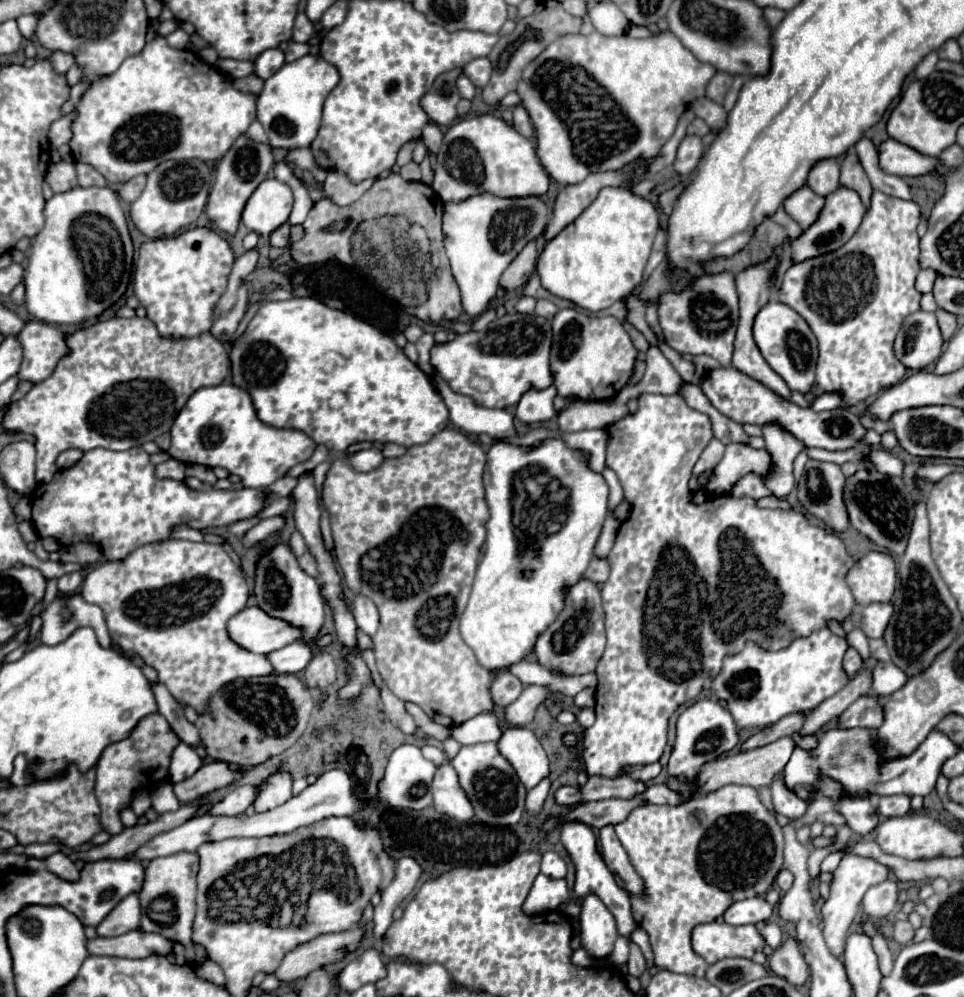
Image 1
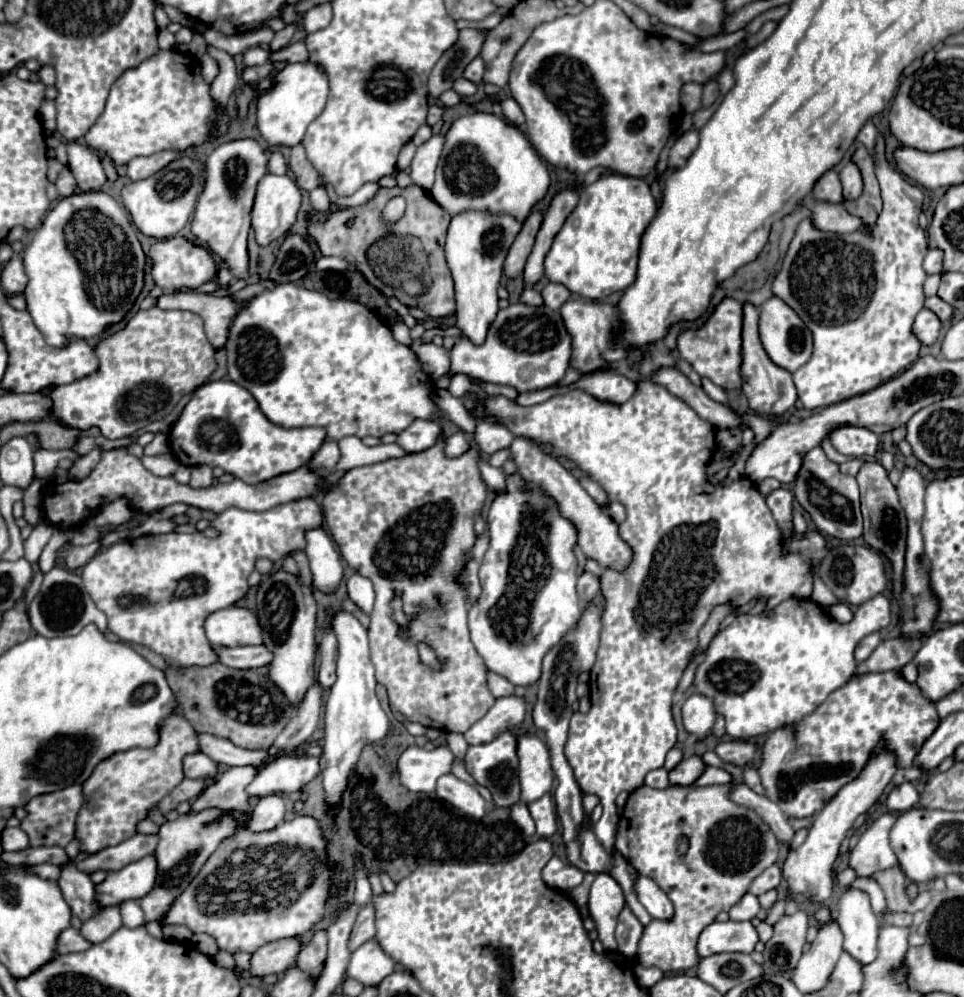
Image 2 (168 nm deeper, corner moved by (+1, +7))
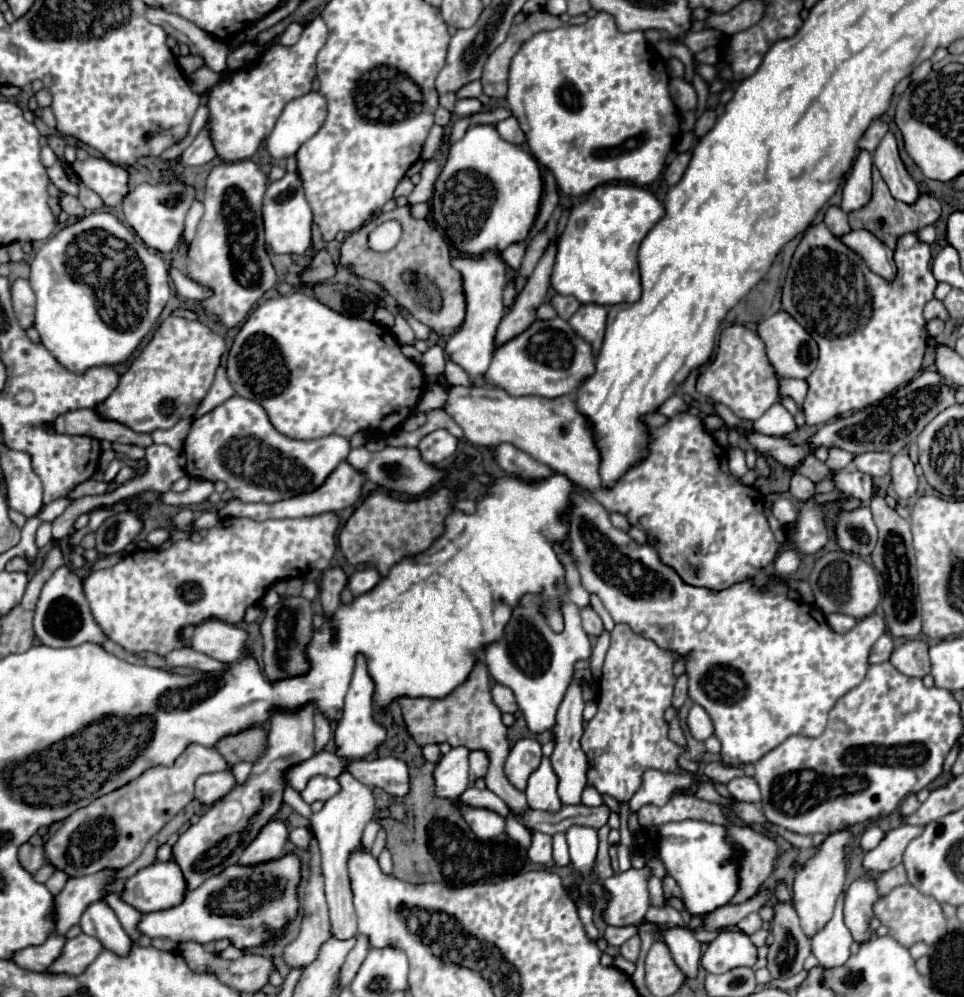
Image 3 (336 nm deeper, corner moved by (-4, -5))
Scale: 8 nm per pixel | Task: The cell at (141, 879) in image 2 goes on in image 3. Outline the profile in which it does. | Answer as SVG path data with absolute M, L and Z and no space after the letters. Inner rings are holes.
M174 860L156 862L126 880L120 898L140 912L166 910L184 900L186 882Z

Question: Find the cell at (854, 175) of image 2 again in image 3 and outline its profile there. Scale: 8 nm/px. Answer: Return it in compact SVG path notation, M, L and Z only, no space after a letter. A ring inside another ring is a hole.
M860 152L856 162L854 162L854 168L844 184L844 190L842 190L842 210L844 212L852 212L852 210L858 210L862 208L868 200L870 200L870 192L872 192L872 158L868 152Z

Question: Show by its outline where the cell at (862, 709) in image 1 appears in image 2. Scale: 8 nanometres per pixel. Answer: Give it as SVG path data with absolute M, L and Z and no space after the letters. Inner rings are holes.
M899 670L855 674L801 722L777 728L767 736L757 770L765 796L779 804L789 818L809 818L861 774L881 740L895 754L897 768L909 768L939 722L935 702L917 684L907 682Z

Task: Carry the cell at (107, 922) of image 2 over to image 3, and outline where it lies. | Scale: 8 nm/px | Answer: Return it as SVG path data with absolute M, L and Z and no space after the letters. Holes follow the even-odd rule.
M80 934L66 942L62 956L50 966L48 972L66 972L66 974L80 974L96 956L104 950L100 940L94 936Z

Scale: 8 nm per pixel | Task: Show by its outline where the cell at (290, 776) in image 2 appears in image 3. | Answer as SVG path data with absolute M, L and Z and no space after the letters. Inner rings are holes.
M314 776L312 780L308 780L304 792L300 792L302 800L312 804L316 800L322 800L326 802L328 798L332 798L336 792L340 790L338 782L334 778L328 778L328 776Z

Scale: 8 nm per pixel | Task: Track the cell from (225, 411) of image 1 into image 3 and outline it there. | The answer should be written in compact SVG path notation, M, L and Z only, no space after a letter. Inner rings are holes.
M232 396L224 404L216 406L212 412L196 418L184 442L186 456L186 474L190 478L204 478L210 482L224 480L232 494L242 502L278 502L290 496L298 496L302 492L312 492L318 488L326 476L348 456L350 442L342 436L324 436L318 440L292 440L280 434L268 420L266 410L248 398Z

